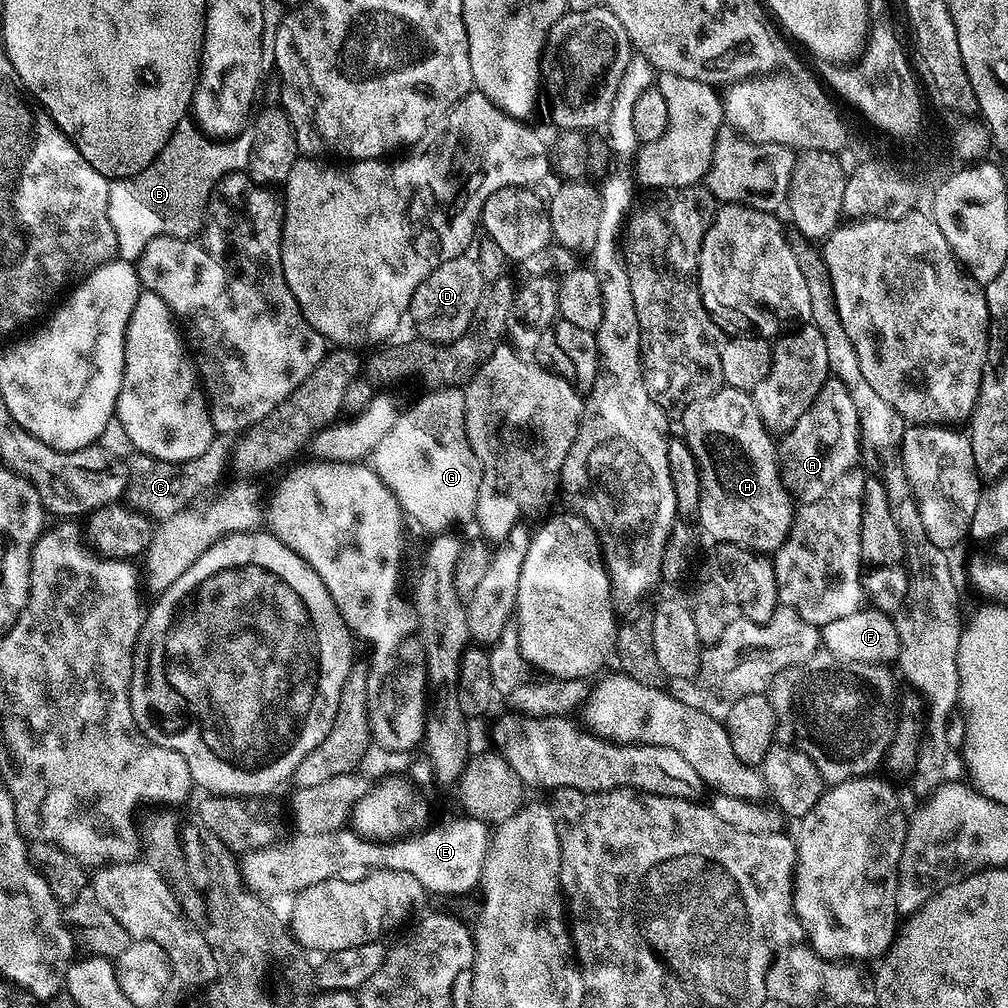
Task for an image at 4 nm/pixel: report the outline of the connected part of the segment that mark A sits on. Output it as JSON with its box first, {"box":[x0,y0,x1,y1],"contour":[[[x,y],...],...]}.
{"box":[778,378,861,504],"contour":[[[829,378],[818,390],[814,402],[810,402],[810,410],[794,422],[790,431],[783,433],[778,444],[778,459],[780,461],[780,481],[784,484],[789,496],[797,501],[813,504],[818,498],[830,490],[830,486],[843,472],[849,471],[852,464],[861,459],[860,454],[860,423],[857,422],[857,414],[854,410],[854,402],[846,390],[844,384],[835,378]]]}

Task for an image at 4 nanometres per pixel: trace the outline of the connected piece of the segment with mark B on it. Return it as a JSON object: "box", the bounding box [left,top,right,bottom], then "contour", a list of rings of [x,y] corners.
{"box":[108,119,251,262],"contour":[[[191,119],[183,120],[150,166],[146,166],[133,176],[113,179],[108,185],[108,213],[110,226],[114,226],[117,257],[129,262],[139,260],[142,250],[146,250],[146,242],[158,236],[177,236],[183,240],[195,237],[206,219],[208,200],[212,196],[212,191],[216,189],[216,183],[232,172],[247,169],[251,153],[251,135],[241,134],[227,142],[215,142],[200,132]]]}

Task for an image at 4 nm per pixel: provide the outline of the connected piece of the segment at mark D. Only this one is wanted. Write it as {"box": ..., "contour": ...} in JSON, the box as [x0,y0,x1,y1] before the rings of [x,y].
{"box":[407,255,485,344],"contour":[[[471,255],[455,256],[450,258],[450,262],[442,262],[442,266],[438,266],[438,270],[434,270],[434,274],[414,290],[407,315],[410,320],[412,316],[415,335],[434,344],[449,344],[462,338],[474,318],[474,310],[478,310],[485,287],[482,270],[478,270],[478,262]]]}

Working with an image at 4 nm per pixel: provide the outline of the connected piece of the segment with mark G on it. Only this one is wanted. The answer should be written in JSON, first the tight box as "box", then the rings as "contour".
{"box":[370,387,482,534],"contour":[[[463,387],[438,388],[424,395],[428,396],[422,397],[409,412],[401,411],[397,415],[382,442],[378,442],[370,464],[376,469],[378,478],[382,478],[384,485],[396,495],[401,509],[410,508],[428,533],[448,534],[455,529],[452,528],[455,524],[475,521],[482,465],[466,438]]]}

